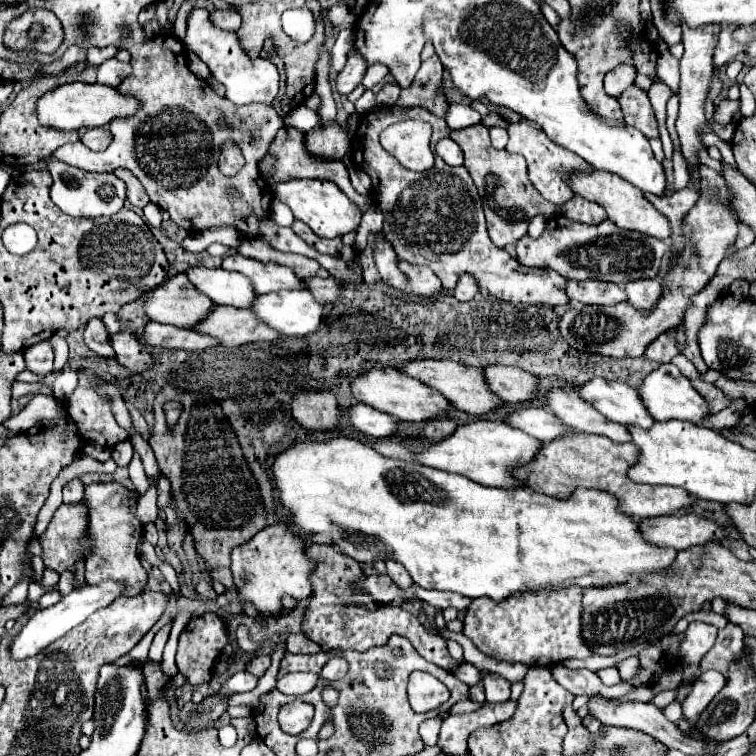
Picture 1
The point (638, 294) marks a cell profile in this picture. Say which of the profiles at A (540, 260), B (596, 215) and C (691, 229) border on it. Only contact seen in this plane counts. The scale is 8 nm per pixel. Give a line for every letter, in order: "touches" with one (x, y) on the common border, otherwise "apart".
A: touches (640, 278)
B: apart
C: touches (654, 302)

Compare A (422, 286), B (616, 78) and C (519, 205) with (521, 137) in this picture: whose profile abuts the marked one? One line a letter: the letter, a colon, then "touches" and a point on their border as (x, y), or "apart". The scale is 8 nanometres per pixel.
A: apart
B: apart
C: touches (529, 177)

